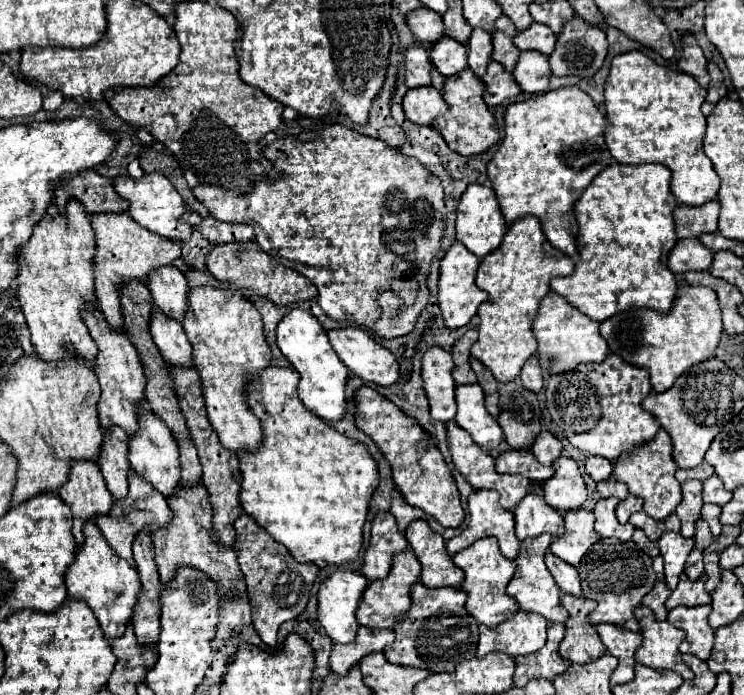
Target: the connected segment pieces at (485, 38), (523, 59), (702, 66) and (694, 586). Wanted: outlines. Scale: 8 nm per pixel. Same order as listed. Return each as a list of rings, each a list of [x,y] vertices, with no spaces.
[[[473,29],[467,43],[467,63],[477,77],[483,77],[491,61],[491,35],[483,29]]]
[[[521,51],[519,61],[513,69],[513,77],[525,93],[543,93],[551,77],[547,57],[535,51]]]
[[[687,33],[683,37],[683,55],[679,59],[679,69],[693,75],[695,81],[699,81],[701,87],[709,85],[709,73],[707,73],[707,59],[703,55],[703,49],[697,45],[695,37]]]
[[[681,577],[677,589],[671,593],[671,597],[667,599],[667,609],[673,609],[677,605],[689,605],[689,607],[695,607],[695,605],[703,605],[703,603],[709,603],[711,597],[709,593],[705,591],[703,587],[703,579],[697,579],[697,581],[691,581],[689,577]]]

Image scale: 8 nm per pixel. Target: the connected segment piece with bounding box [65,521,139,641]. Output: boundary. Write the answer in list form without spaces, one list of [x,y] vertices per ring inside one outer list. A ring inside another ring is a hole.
[[[95,521],[83,527],[83,535],[85,535],[85,541],[83,545],[77,547],[75,559],[65,573],[67,593],[73,595],[73,599],[81,599],[91,607],[91,611],[95,613],[105,633],[105,639],[113,641],[125,633],[131,621],[131,613],[135,609],[135,597],[139,593],[139,577],[135,569],[109,547],[107,539],[103,537]]]

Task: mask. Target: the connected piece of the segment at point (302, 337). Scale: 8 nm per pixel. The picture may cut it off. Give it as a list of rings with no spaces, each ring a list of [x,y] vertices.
[[[291,309],[277,325],[277,347],[287,357],[291,367],[299,373],[299,399],[303,401],[303,405],[325,421],[341,419],[347,407],[347,367],[333,351],[327,333],[319,325],[319,321],[307,311]]]

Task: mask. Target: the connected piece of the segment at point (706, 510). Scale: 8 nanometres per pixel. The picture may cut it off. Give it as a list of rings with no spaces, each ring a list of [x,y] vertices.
[[[705,503],[701,509],[701,517],[709,523],[713,537],[719,537],[721,533],[721,523],[719,523],[719,515],[721,515],[721,507],[713,505],[713,503]]]

